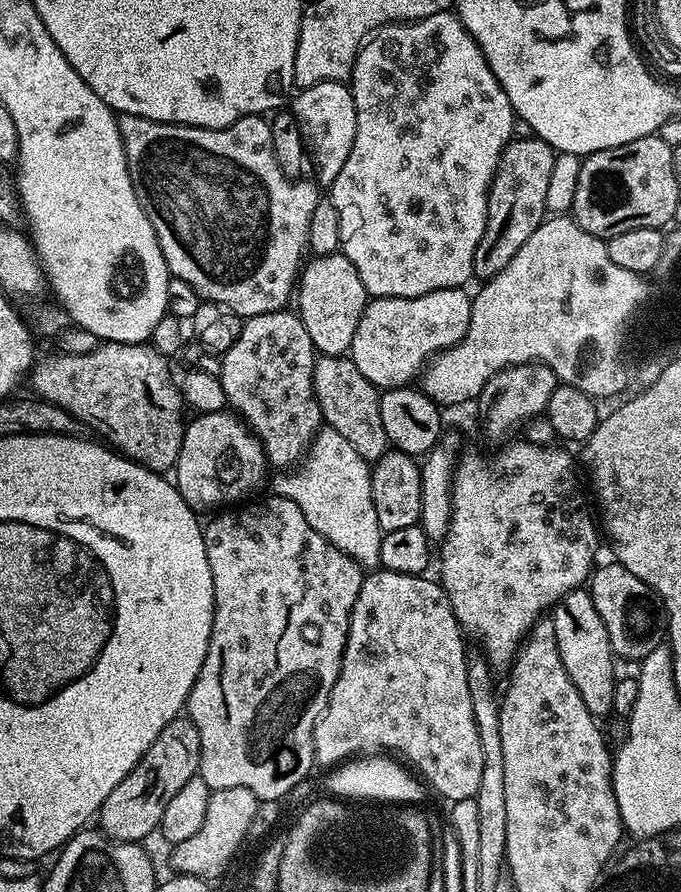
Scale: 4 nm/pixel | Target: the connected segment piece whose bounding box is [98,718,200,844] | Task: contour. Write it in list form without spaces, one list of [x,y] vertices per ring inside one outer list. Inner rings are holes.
[[[187,718],[171,720],[166,730],[162,730],[158,738],[154,738],[154,746],[146,750],[138,766],[134,766],[134,770],[130,770],[130,774],[126,774],[126,778],[122,778],[122,782],[118,782],[114,790],[110,790],[110,798],[106,798],[98,813],[99,831],[110,840],[121,840],[127,844],[144,842],[151,832],[153,835],[159,829],[162,814],[166,814],[166,802],[170,802],[170,798],[174,798],[174,794],[178,794],[178,790],[182,790],[182,786],[186,786],[186,782],[190,782],[190,778],[197,775],[199,766],[200,739],[194,722]]]

